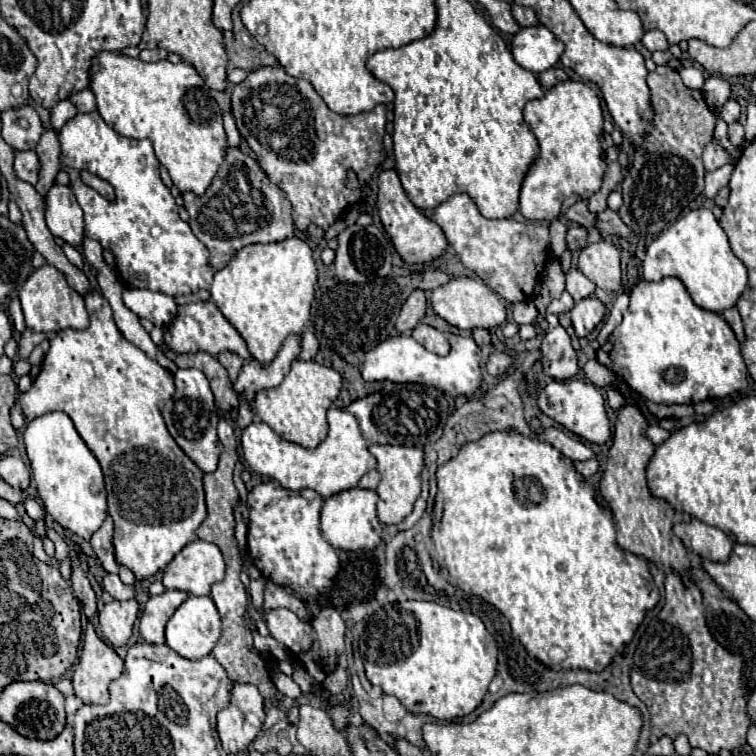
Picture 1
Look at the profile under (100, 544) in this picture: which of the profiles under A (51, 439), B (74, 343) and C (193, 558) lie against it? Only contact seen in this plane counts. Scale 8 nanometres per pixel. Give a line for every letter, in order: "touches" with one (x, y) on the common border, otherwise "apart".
A: touches (98, 528)
B: touches (112, 542)
C: apart

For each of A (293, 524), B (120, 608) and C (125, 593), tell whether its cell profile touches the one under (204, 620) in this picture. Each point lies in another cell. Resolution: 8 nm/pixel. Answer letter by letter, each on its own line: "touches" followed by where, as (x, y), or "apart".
A: apart
B: apart
C: apart

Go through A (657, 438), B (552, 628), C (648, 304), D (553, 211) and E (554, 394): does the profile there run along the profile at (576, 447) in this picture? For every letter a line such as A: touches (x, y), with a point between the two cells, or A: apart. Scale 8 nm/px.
A: apart
B: touches (557, 449)
C: apart
D: apart
E: touches (576, 436)

